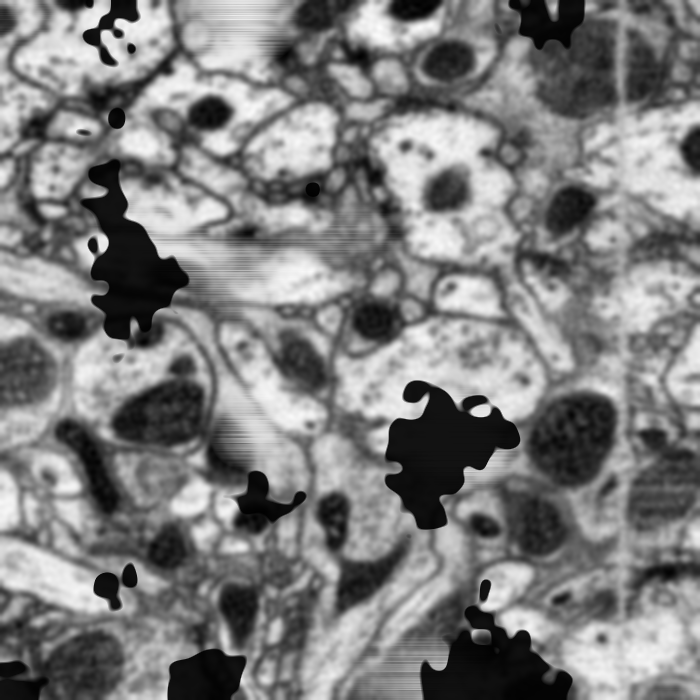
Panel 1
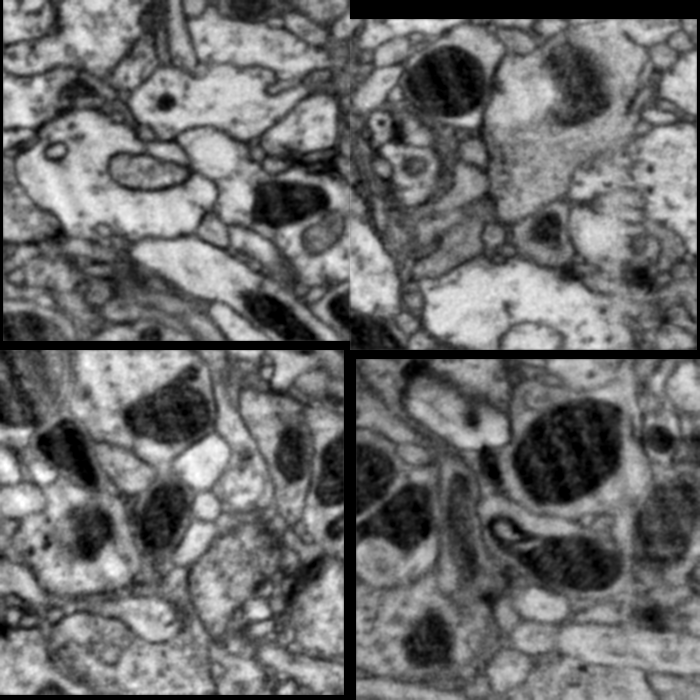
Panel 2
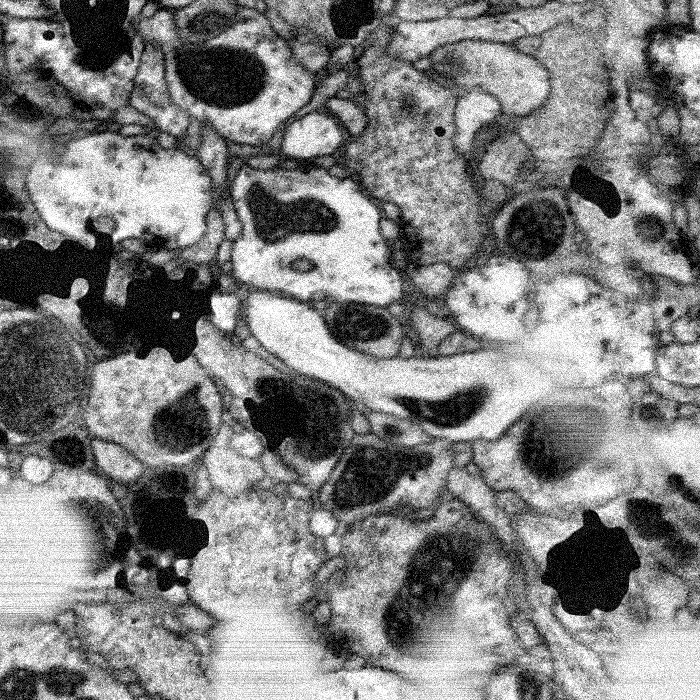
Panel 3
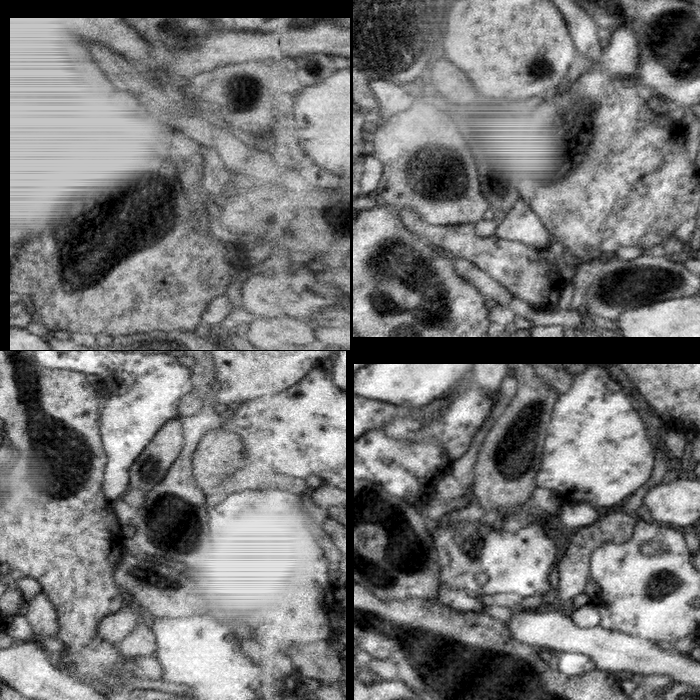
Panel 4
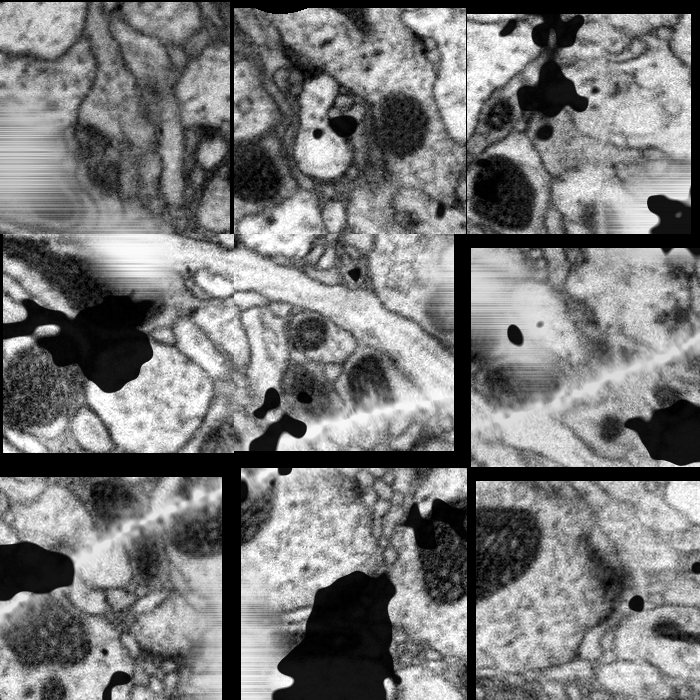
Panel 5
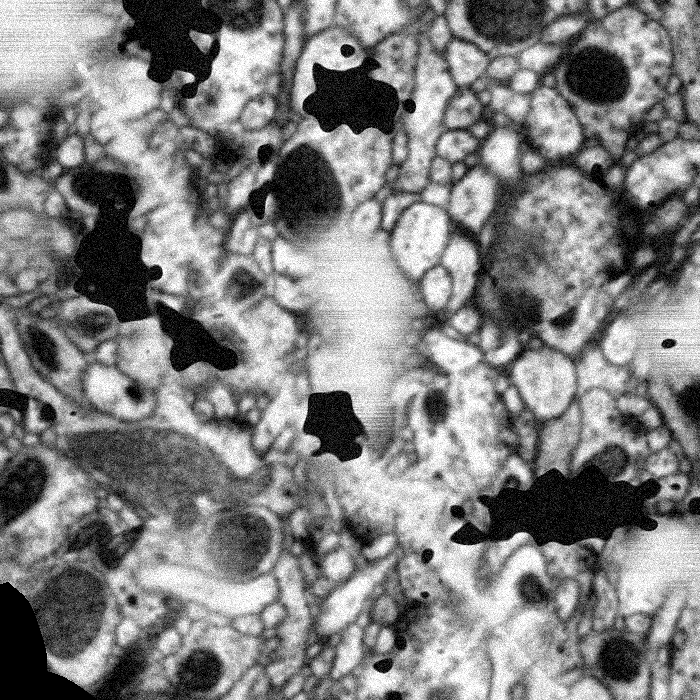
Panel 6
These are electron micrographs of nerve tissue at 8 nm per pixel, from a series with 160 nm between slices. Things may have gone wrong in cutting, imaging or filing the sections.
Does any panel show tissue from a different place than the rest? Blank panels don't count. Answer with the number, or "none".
6

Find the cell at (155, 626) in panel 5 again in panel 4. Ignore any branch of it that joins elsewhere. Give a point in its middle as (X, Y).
(521, 269)

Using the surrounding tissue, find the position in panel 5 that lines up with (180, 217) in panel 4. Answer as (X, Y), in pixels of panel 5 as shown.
(541, 559)

